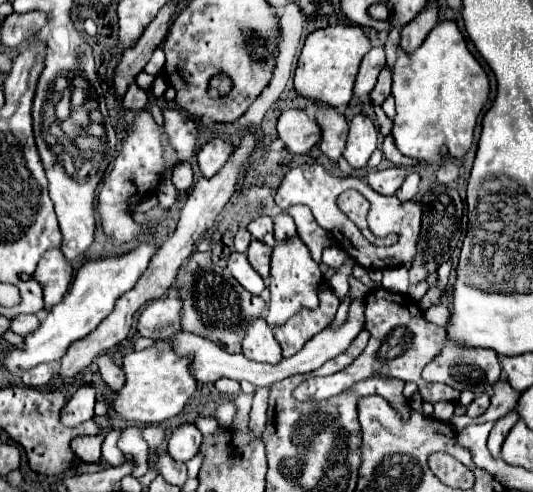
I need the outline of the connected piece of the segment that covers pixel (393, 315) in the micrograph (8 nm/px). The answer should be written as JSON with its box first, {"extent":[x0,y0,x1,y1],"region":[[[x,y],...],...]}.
{"extent":[292,288,460,402],"region":[[[376,288],[368,292],[366,302],[366,322],[368,322],[368,332],[370,332],[370,342],[368,348],[350,364],[348,368],[324,376],[324,378],[308,378],[304,380],[292,394],[296,400],[328,400],[348,388],[352,388],[356,382],[372,378],[372,376],[388,376],[388,378],[398,378],[404,382],[416,382],[420,388],[420,396],[426,402],[458,402],[460,392],[446,386],[446,384],[432,384],[422,378],[422,370],[428,362],[432,362],[444,348],[446,342],[446,330],[430,324],[424,320],[422,310],[418,308],[416,300],[410,296],[406,298],[404,294],[394,294],[384,288]]]}

